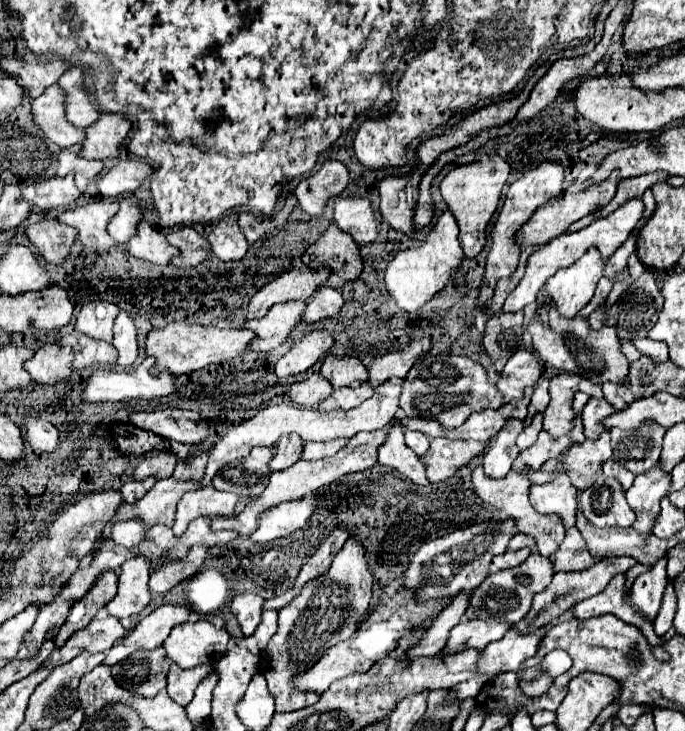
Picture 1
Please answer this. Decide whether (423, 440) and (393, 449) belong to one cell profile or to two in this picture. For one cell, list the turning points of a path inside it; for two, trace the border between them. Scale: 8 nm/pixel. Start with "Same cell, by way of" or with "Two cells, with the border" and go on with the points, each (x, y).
Two cells, with the border (404, 430), (404, 440), (407, 444), (407, 447), (409, 447), (409, 449), (413, 451), (415, 455), (417, 455), (417, 457), (421, 458)

